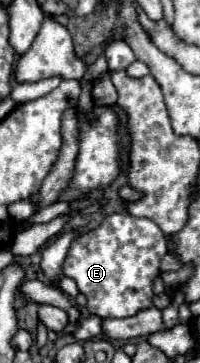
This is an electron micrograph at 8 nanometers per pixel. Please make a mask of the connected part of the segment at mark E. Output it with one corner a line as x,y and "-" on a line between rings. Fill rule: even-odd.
111,214
105,216
105,220
97,228
73,240
69,254
65,258
63,274
73,278
79,292
87,296
89,314
101,318
127,318
153,306
153,282
159,274
159,262
165,254
167,236
159,230
157,224
143,224
141,218
135,218
131,214

